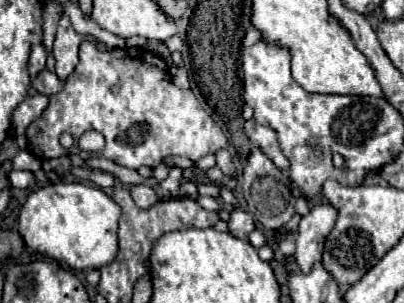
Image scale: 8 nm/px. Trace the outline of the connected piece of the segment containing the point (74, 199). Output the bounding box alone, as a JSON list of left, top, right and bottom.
[19,182,119,270]

